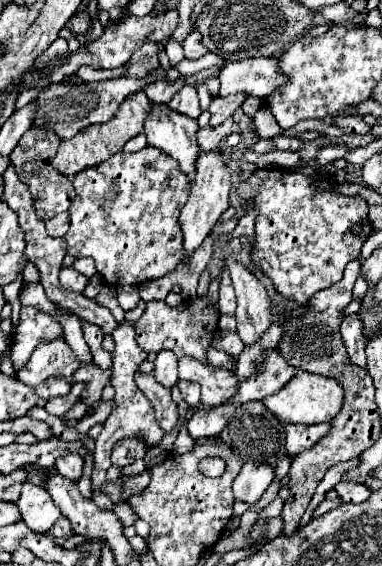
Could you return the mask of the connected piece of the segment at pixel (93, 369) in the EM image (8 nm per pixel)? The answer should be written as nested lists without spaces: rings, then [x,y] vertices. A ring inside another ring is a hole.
[[[95,363],[79,367],[79,371],[73,375],[75,383],[85,383],[85,389],[81,393],[81,401],[87,405],[87,415],[93,413],[97,401],[101,399],[101,391],[109,381],[109,371],[99,369]]]

